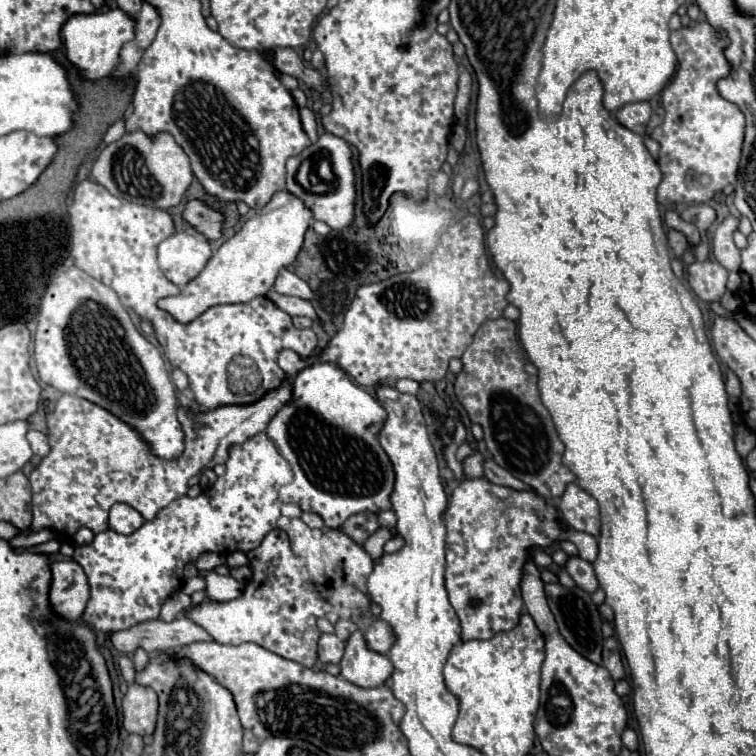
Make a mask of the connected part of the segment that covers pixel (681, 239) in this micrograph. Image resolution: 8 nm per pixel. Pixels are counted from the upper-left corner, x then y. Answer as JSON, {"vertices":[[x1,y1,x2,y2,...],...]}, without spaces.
{"vertices":[[671,230,671,232,669,232,669,246,671,246,671,248,673,248,673,252,677,254,677,258,681,258,683,250,687,248,687,240,685,240,685,236,683,236,683,234,679,234,679,232]]}

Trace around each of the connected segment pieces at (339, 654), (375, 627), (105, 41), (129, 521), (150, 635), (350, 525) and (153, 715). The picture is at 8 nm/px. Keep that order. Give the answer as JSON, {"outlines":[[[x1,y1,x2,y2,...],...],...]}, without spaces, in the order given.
{"outlines":[[[323,634,319,638,319,660,323,664,339,664,343,658,345,642,339,640,335,634]],[[375,620,367,630,365,630,365,642,367,642,367,648,373,650,373,652,379,652,379,654,387,654,389,648,393,646,393,632,389,628,387,622,383,620]],[[119,8,93,14,75,14,69,18,61,30,67,60,79,70,83,80,99,80,113,72,119,62,121,46,133,38,135,22]],[[123,502,113,504,109,510,109,526,111,526,111,530,115,530,119,534,131,534,143,522,145,522,145,518,135,508,125,506]],[[177,616,171,622,163,620,141,622,137,626,131,626,129,630,113,632,109,638,111,644,123,654,133,654,137,648,143,648,147,654,177,652,187,644,211,640,211,636,201,626,197,626,185,616]],[[373,512,355,514,355,516,351,516,351,518,341,526,341,530,343,530,353,542,357,542,359,546,361,546,377,528,379,528,379,524,377,524,377,514,373,514]],[[129,684,123,696,123,726,131,734,153,734,157,720,157,694,151,688]]]}

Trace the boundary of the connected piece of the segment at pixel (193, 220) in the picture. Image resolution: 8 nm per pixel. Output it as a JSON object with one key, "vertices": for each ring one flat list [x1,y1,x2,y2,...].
{"vertices":[[187,200,183,208,183,220,191,224,199,234,203,234,207,240,219,240,223,236,223,212,211,208,209,204,201,200]]}

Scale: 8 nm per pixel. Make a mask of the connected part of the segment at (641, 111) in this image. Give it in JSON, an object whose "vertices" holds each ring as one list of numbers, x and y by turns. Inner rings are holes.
{"vertices":[[633,102,633,104,625,104,623,108,619,108,615,112,615,118,619,124,623,124,625,128,633,130,635,134,645,134,649,118,651,118,651,106,649,102]]}

